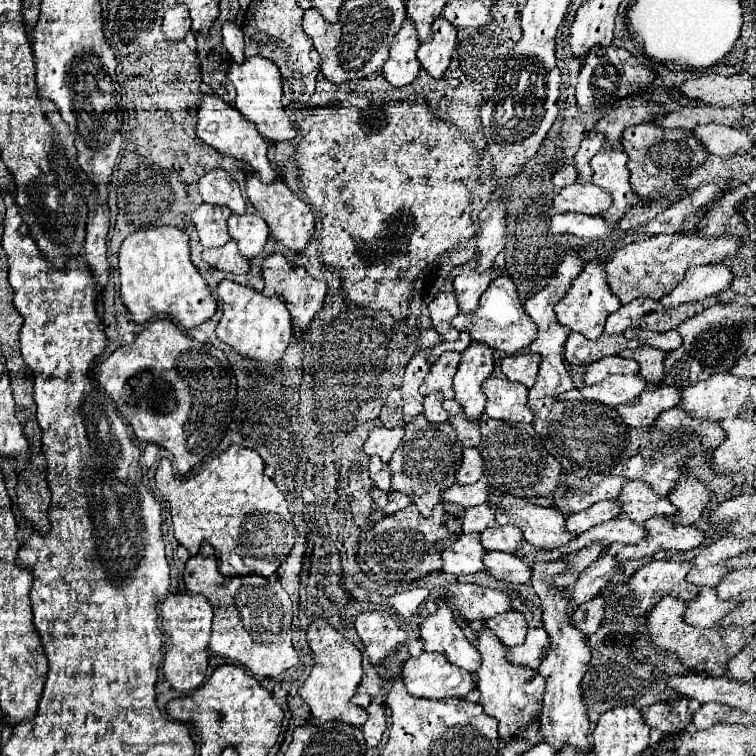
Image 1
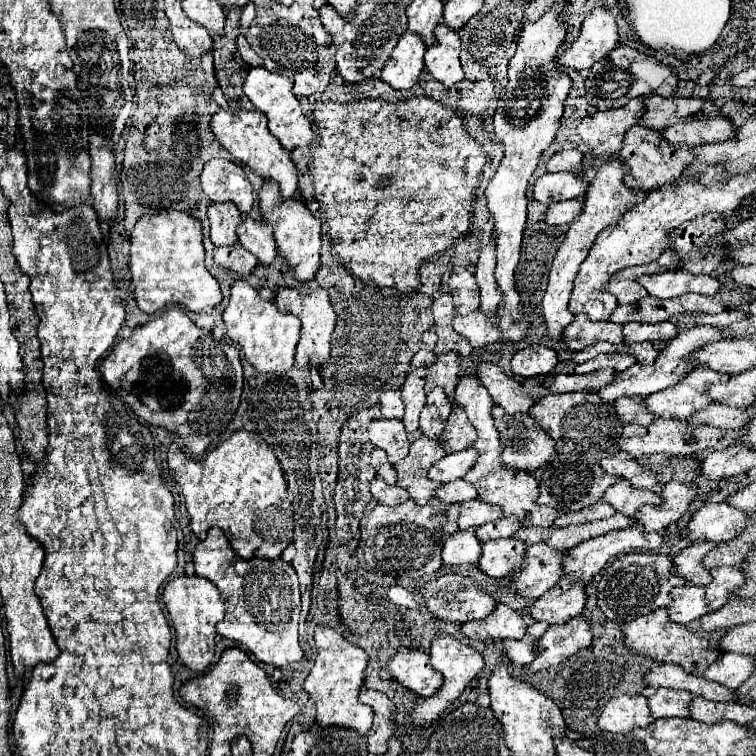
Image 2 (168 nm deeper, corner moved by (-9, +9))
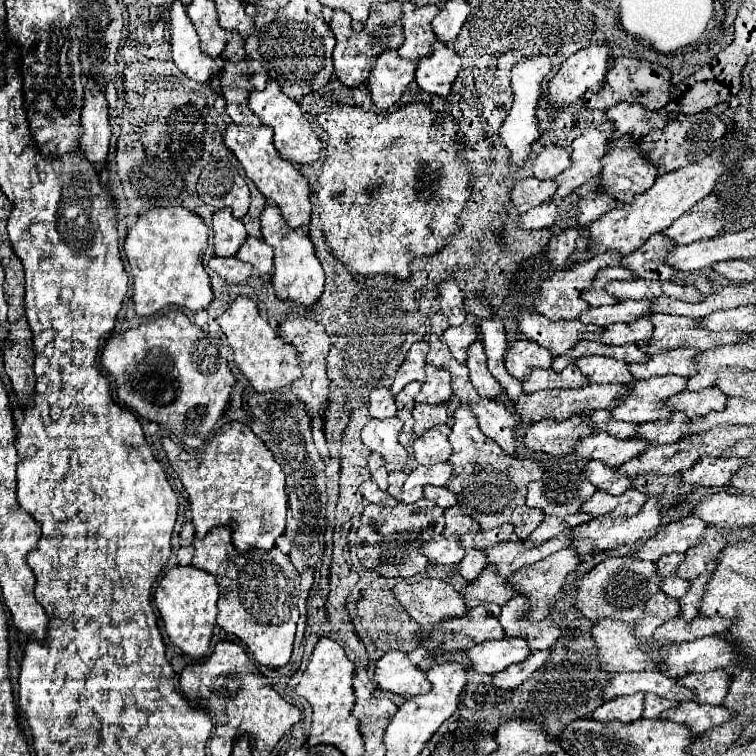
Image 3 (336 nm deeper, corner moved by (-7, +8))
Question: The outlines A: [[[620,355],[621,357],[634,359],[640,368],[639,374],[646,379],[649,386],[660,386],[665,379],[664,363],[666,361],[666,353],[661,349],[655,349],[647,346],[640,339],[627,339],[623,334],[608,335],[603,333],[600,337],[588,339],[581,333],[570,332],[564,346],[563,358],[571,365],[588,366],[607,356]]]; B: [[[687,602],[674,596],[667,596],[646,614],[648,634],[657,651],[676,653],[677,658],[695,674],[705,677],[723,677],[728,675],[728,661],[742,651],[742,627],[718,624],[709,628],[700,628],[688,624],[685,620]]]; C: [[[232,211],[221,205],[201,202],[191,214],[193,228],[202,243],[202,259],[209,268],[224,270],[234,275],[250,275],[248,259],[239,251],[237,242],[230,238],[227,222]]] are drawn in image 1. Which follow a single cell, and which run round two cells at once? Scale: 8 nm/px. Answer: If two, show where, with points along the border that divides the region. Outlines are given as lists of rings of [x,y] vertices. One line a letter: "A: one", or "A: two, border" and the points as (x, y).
A: two, border (645, 344), (636, 348), (625, 348), (619, 354)
B: one
C: two, border (230, 239), (220, 246), (203, 248)

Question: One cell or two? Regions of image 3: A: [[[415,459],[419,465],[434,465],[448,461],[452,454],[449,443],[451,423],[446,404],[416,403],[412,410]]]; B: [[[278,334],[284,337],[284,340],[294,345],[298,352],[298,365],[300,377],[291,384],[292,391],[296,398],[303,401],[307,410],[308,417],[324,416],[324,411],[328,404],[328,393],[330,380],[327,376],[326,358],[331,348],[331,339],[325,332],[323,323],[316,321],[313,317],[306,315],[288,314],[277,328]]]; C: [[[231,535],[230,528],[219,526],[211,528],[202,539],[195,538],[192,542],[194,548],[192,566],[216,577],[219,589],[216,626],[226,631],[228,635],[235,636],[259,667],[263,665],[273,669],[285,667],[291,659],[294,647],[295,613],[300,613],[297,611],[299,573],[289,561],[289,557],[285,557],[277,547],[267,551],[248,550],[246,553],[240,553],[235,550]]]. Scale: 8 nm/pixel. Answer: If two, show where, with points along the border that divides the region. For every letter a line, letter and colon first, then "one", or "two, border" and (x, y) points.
A: two, border (449, 423), (434, 424), (419, 437)
B: one
C: one

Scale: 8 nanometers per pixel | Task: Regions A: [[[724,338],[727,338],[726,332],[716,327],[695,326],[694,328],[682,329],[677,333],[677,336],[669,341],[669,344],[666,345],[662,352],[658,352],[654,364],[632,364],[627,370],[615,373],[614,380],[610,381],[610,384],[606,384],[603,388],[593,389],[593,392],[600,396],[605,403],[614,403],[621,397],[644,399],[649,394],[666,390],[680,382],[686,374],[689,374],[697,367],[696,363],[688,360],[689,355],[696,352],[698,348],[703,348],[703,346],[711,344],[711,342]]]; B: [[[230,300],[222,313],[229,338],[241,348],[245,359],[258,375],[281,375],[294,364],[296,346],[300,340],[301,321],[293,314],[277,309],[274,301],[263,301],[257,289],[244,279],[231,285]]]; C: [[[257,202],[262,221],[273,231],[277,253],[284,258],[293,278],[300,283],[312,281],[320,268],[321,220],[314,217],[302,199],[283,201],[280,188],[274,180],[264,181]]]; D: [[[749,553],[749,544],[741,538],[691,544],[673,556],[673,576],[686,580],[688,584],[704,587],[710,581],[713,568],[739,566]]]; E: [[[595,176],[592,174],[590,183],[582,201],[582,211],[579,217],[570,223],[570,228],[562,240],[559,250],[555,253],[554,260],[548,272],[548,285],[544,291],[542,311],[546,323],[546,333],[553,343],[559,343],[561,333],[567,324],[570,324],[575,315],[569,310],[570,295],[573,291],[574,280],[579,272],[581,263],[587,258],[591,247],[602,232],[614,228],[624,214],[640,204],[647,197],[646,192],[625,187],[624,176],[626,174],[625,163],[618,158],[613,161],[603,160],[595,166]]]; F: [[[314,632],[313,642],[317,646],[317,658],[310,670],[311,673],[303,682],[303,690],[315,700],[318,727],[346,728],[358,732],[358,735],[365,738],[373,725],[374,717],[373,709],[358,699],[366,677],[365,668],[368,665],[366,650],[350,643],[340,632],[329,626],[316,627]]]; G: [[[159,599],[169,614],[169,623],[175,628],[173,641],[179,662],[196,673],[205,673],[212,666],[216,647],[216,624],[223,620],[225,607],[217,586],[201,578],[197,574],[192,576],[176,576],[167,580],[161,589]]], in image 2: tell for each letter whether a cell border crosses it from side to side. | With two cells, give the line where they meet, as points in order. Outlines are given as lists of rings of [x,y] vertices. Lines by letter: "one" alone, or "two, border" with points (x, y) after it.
A: one
B: one
C: one
D: two, border (722, 542), (710, 548), (700, 560), (700, 564), (709, 571)
E: one
F: one
G: one

